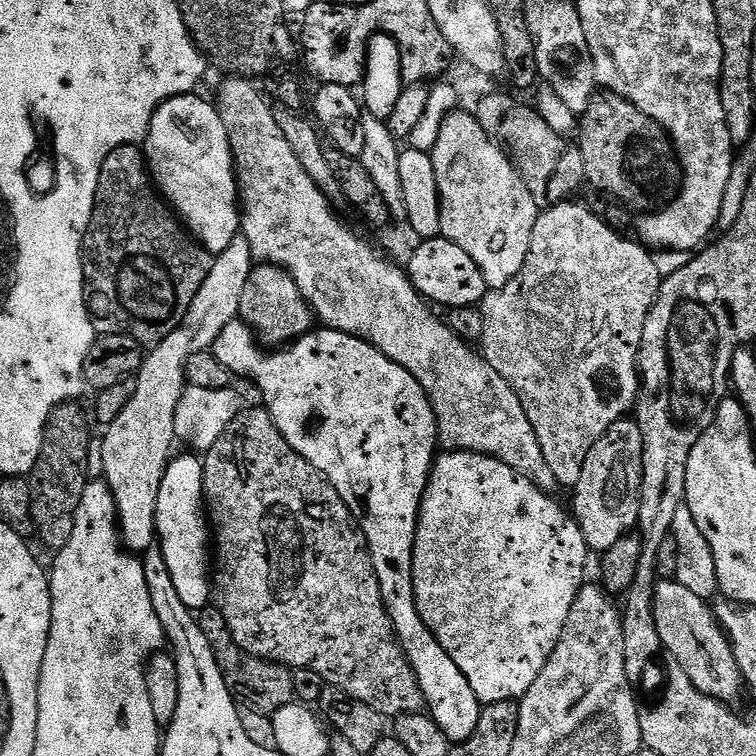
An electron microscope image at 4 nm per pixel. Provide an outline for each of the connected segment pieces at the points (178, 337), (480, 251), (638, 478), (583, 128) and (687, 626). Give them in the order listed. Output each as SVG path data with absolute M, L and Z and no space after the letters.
M242 234L236 236L234 242L230 242L230 246L226 246L226 250L213 259L210 274L206 282L202 282L198 298L190 302L190 310L180 328L145 355L144 365L134 377L134 398L130 398L122 414L118 414L118 418L114 418L114 422L103 429L104 437L99 441L104 467L102 479L114 494L120 539L129 553L143 554L153 547L156 540L158 490L173 455L176 411L186 393L186 362L190 354L209 351L218 334L222 334L222 330L226 330L226 326L239 317L239 302L253 267L250 242L246 242Z
M457 110L448 115L430 155L434 162L434 178L438 178L442 214L440 236L454 242L454 246L462 246L462 250L474 258L489 290L505 288L522 270L526 254L530 254L530 238L538 215L534 198L530 198L530 190L526 190L526 182L522 182L508 155L492 143L471 111Z
M632 418L614 422L614 426L594 442L590 454L586 454L582 478L578 478L571 493L571 515L582 530L586 546L593 553L603 554L610 550L618 538L629 535L637 527L643 473L644 443L639 426Z
M600 90L593 96L590 106L579 117L580 131L578 147L584 163L584 179L593 184L600 192L613 196L624 208L635 214L651 214L667 208L676 198L682 187L684 170L680 166L676 149L672 147L672 138L664 131L662 125L654 122L650 114L638 110L634 102L622 98L619 91Z
M676 579L660 580L654 590L654 626L658 626L661 649L665 653L669 652L671 662L682 666L686 672L686 678L694 682L698 691L721 702L733 702L732 700L738 699L740 695L745 695L744 675L738 670L738 662L732 653L732 644L729 643L720 623L716 621L716 615L709 601L686 590L686 586L679 584Z

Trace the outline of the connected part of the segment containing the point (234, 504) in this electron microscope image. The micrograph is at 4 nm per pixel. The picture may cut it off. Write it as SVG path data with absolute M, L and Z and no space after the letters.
M263 406L257 408L245 407L230 422L230 426L214 442L214 446L203 457L204 461L204 503L206 515L210 521L211 531L214 533L214 568L220 573L211 577L214 589L214 604L220 609L222 618L226 618L226 626L234 638L236 645L246 654L257 656L263 660L273 660L276 664L284 664L290 669L314 670L318 678L322 678L329 688L336 688L358 702L366 702L375 712L385 718L395 718L424 712L426 705L424 695L418 686L418 678L406 658L406 654L396 641L396 631L392 628L392 619L388 617L386 606L382 602L378 574L372 565L372 556L368 552L368 542L364 539L364 532L356 522L356 517L346 506L338 490L302 454L298 454L282 438L278 426L274 426L274 418L270 418L268 409Z

